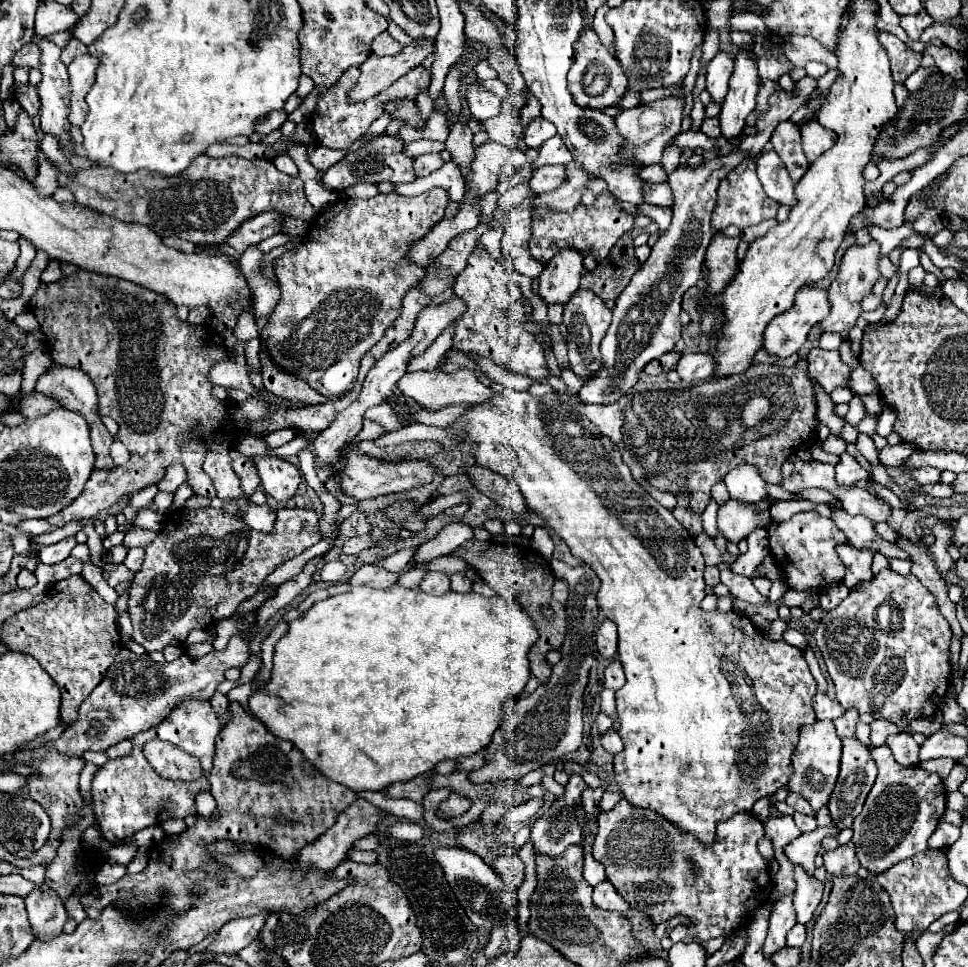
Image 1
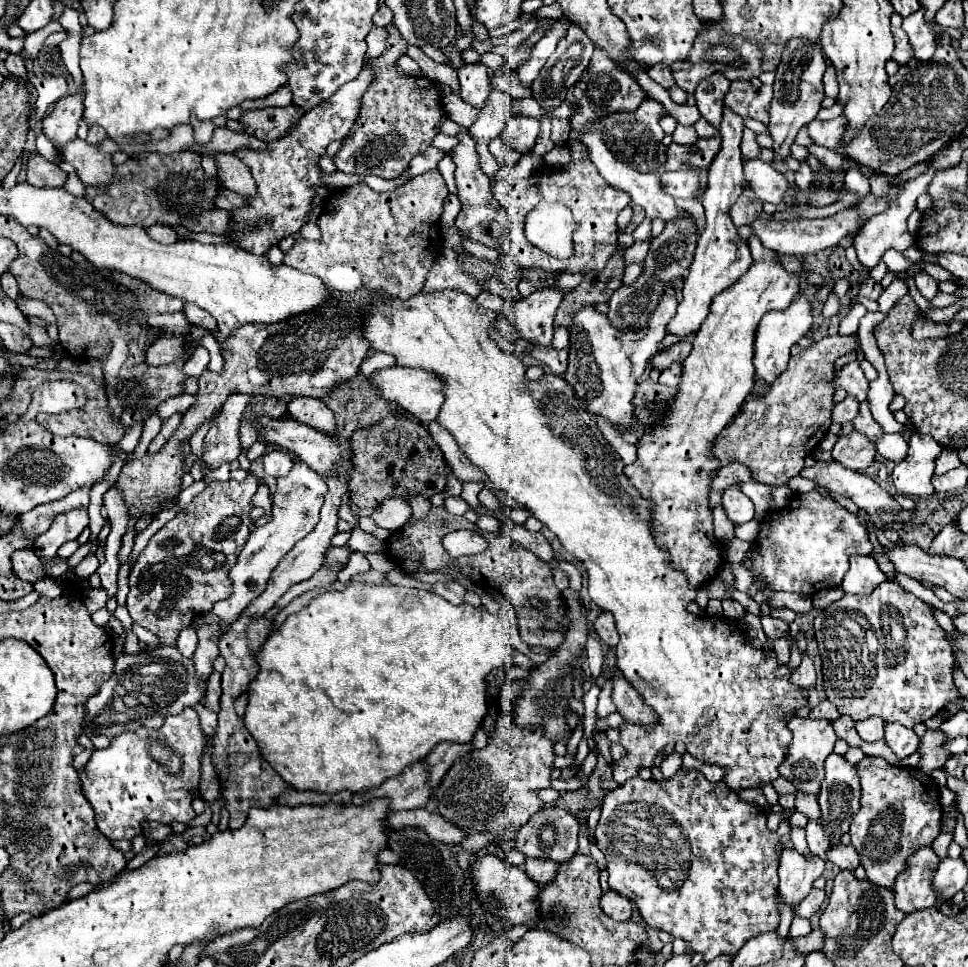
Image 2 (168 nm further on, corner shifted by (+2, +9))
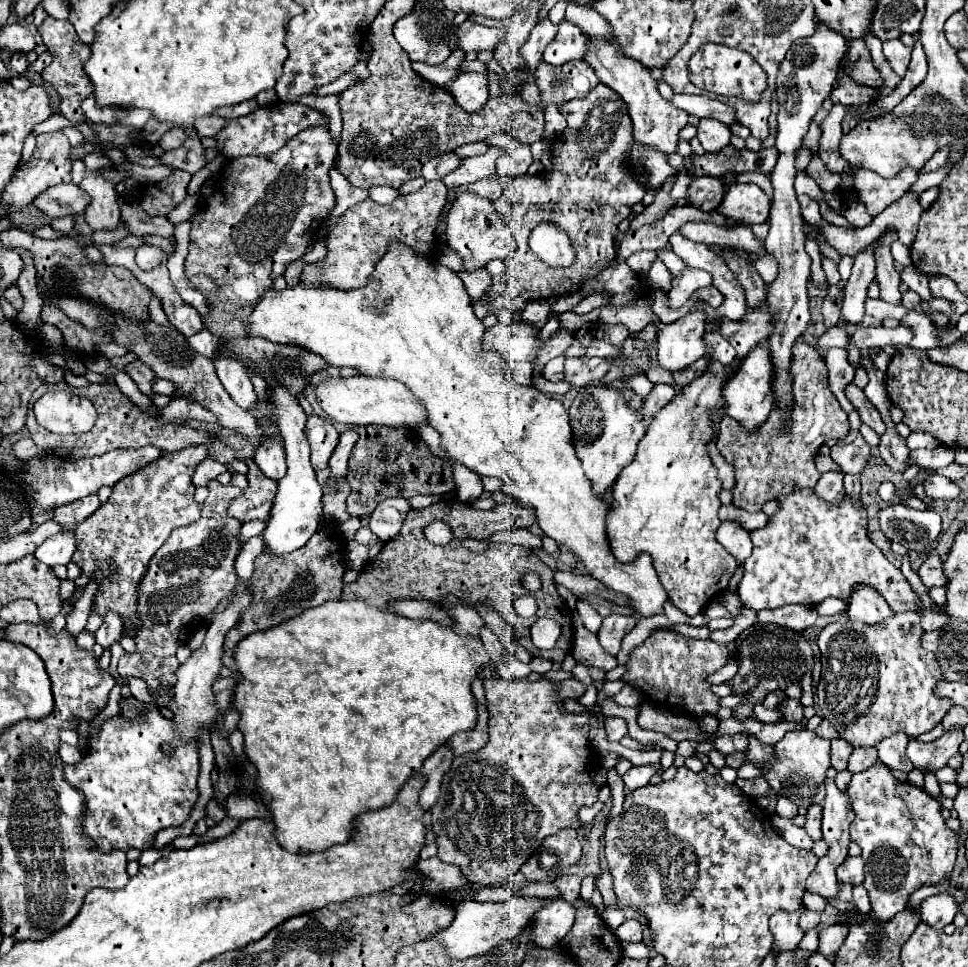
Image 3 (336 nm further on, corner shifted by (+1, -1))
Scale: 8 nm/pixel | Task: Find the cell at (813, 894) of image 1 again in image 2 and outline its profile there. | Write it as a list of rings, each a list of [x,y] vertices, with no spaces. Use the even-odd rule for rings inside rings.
[[[812,889],[812,893],[808,893],[808,897],[798,905],[798,909],[794,909],[794,913],[798,917],[806,917],[810,919],[812,915],[816,915],[816,911],[820,909],[824,901],[824,891],[818,891],[818,889]]]

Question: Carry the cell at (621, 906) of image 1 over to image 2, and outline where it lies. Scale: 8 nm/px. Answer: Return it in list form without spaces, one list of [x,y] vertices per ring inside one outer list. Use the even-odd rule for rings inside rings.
[[[616,891],[604,893],[600,905],[616,921],[630,921],[630,917],[632,917],[632,903],[628,899],[624,899],[622,895],[618,895]]]

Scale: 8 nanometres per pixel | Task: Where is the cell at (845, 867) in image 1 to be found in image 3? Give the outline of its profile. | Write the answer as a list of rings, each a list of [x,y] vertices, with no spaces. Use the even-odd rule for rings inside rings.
[[[847,857],[843,865],[837,867],[837,879],[849,885],[863,883],[865,871],[863,871],[863,859],[861,857]]]

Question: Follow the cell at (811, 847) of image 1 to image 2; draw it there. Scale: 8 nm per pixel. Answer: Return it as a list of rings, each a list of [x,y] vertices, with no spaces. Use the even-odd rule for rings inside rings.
[[[784,849],[780,859],[780,899],[788,907],[796,907],[812,889],[814,879],[818,879],[824,871],[824,861],[820,857],[806,859],[794,849]]]

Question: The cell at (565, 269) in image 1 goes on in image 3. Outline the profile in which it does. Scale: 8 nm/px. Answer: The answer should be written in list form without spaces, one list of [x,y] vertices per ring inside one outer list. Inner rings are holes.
[[[515,321],[511,325],[497,323],[485,331],[483,349],[497,351],[511,361],[527,361],[541,345],[539,333],[539,327],[525,321]]]

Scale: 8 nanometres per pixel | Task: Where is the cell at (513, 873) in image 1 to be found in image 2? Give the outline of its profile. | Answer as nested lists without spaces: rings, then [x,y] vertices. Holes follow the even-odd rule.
[[[526,859],[526,863],[524,863],[524,871],[542,887],[556,879],[558,869],[560,869],[560,863],[546,861],[546,859]]]

